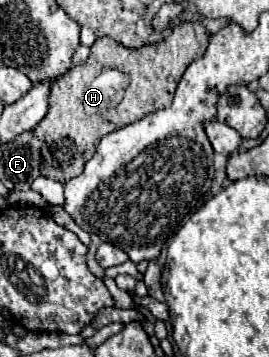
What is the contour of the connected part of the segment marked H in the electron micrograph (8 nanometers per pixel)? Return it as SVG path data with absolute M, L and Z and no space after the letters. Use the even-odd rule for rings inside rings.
M183 22L163 42L149 44L137 52L121 48L121 44L109 38L97 40L83 66L73 66L53 82L49 112L33 130L49 146L43 152L45 178L65 184L69 178L79 176L105 134L133 124L149 112L167 108L187 66L205 54L207 40L209 34L201 22Z

